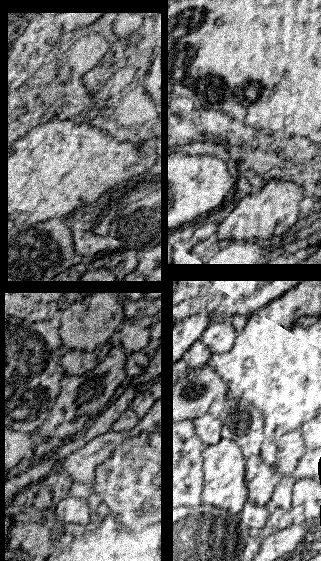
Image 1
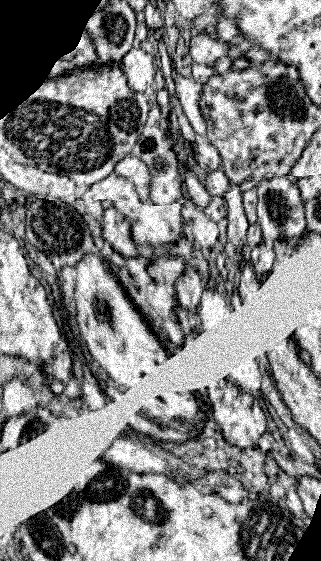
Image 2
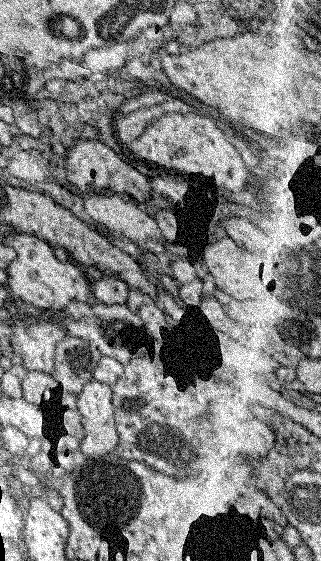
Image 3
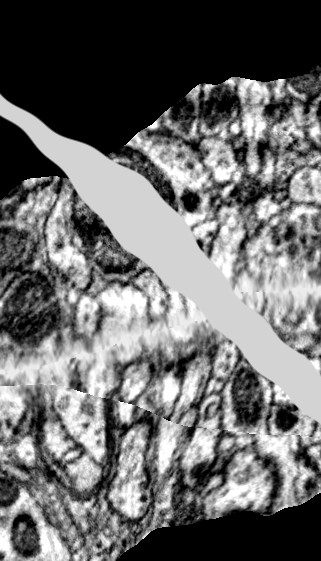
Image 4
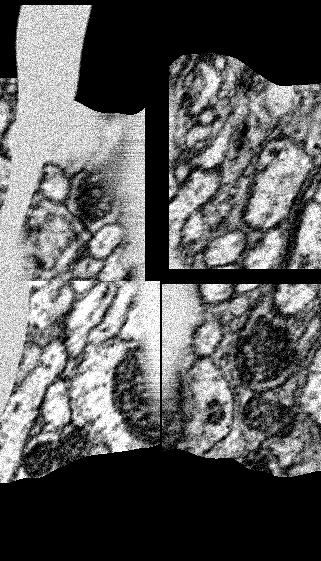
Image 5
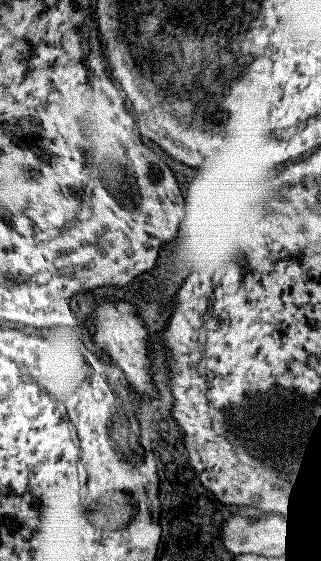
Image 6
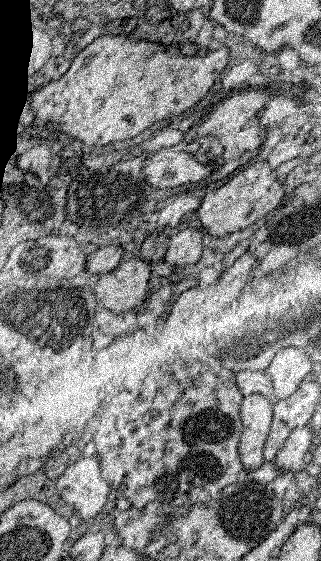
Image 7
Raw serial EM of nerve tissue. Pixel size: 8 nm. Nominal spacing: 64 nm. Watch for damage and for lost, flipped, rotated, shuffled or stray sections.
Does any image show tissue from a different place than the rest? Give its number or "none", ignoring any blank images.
6

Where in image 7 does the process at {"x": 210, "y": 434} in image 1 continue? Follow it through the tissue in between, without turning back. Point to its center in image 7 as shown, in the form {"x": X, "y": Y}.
{"x": 250, "y": 383}

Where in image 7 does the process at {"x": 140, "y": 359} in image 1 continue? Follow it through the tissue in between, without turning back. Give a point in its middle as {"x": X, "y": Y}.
{"x": 159, "y": 301}

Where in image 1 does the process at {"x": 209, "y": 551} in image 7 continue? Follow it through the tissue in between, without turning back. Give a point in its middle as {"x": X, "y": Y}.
{"x": 191, "y": 560}

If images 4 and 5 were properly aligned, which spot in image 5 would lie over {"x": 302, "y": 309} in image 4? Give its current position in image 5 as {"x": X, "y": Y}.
{"x": 40, "y": 245}

